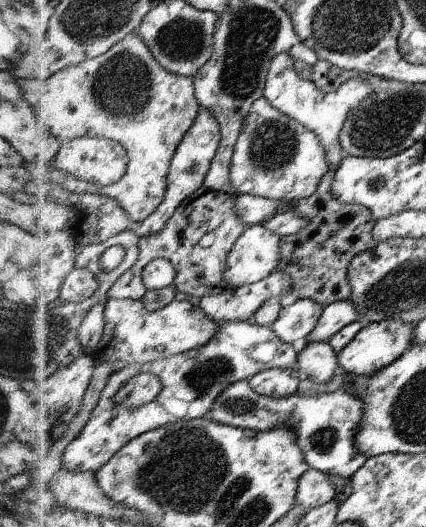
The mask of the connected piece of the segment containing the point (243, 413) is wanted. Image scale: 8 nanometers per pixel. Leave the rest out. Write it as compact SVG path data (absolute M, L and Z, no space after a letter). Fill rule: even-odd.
M250 379L232 383L219 399L216 399L209 414L212 420L220 423L256 431L272 431L286 425L296 433L296 443L300 445L310 468L344 479L351 479L356 471L366 465L368 457L355 447L355 435L358 434L363 416L362 401L344 389L312 397L296 392L290 397L276 399L260 395L255 387L252 387Z

